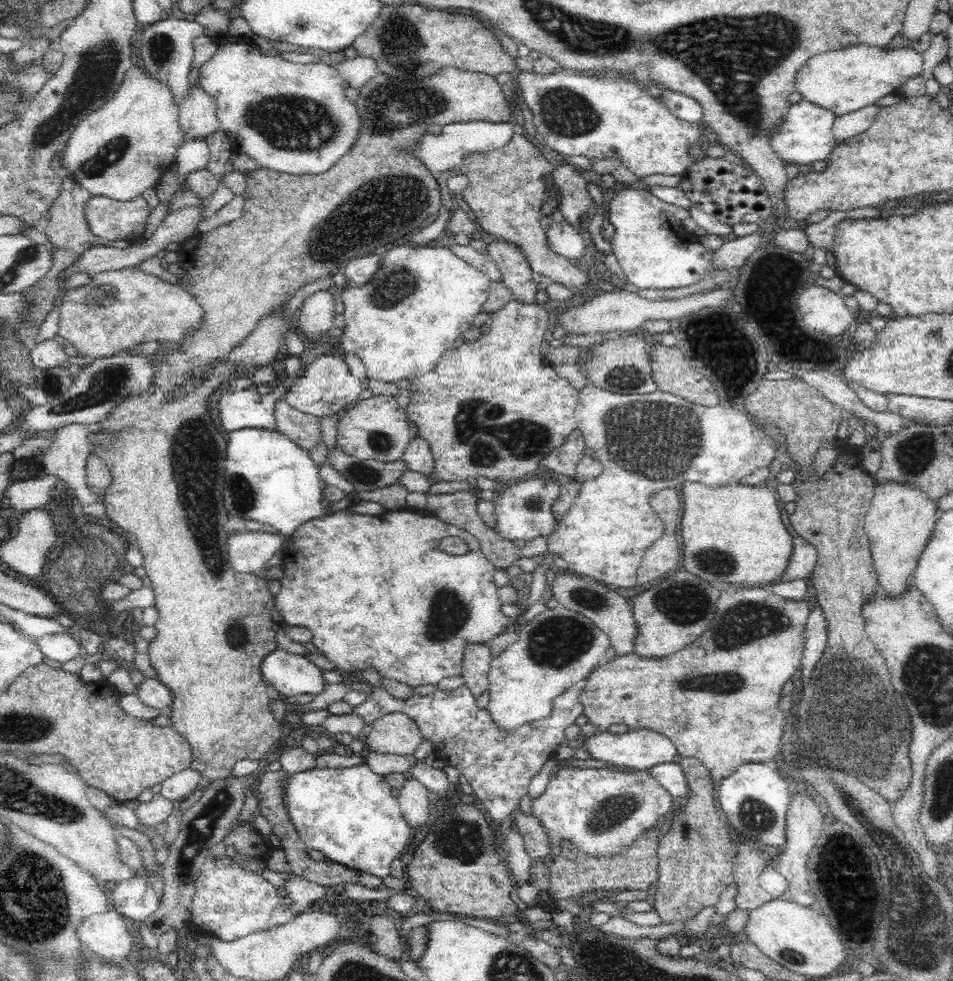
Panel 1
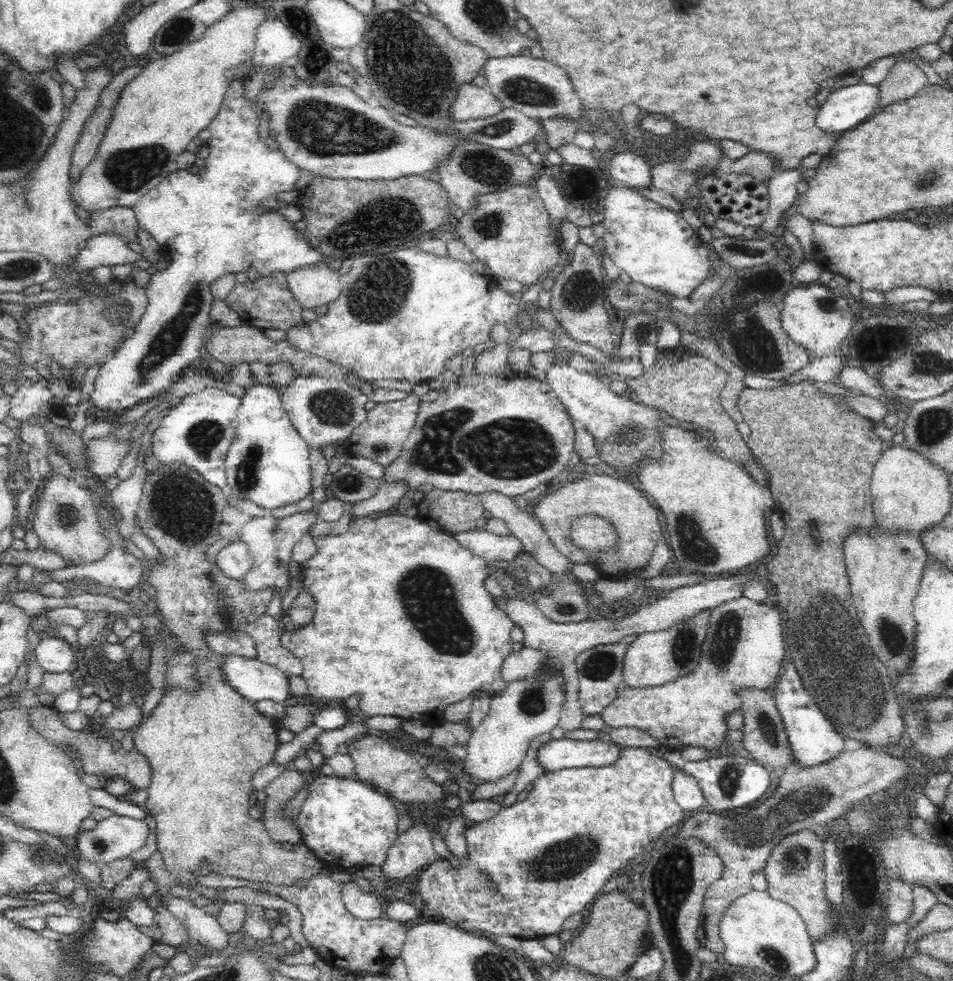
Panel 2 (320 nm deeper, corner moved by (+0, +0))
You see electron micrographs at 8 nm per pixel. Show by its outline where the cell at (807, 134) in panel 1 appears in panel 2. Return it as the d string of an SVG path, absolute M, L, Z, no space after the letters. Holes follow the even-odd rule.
M862 81L839 88L817 109L814 124L835 135L852 130L872 116L876 95L877 86Z

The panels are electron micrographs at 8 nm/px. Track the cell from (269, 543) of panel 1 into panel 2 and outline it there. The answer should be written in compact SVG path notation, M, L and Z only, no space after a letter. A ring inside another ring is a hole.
M242 539L222 548L216 557L216 564L228 577L240 581L248 574L254 559L248 545Z

